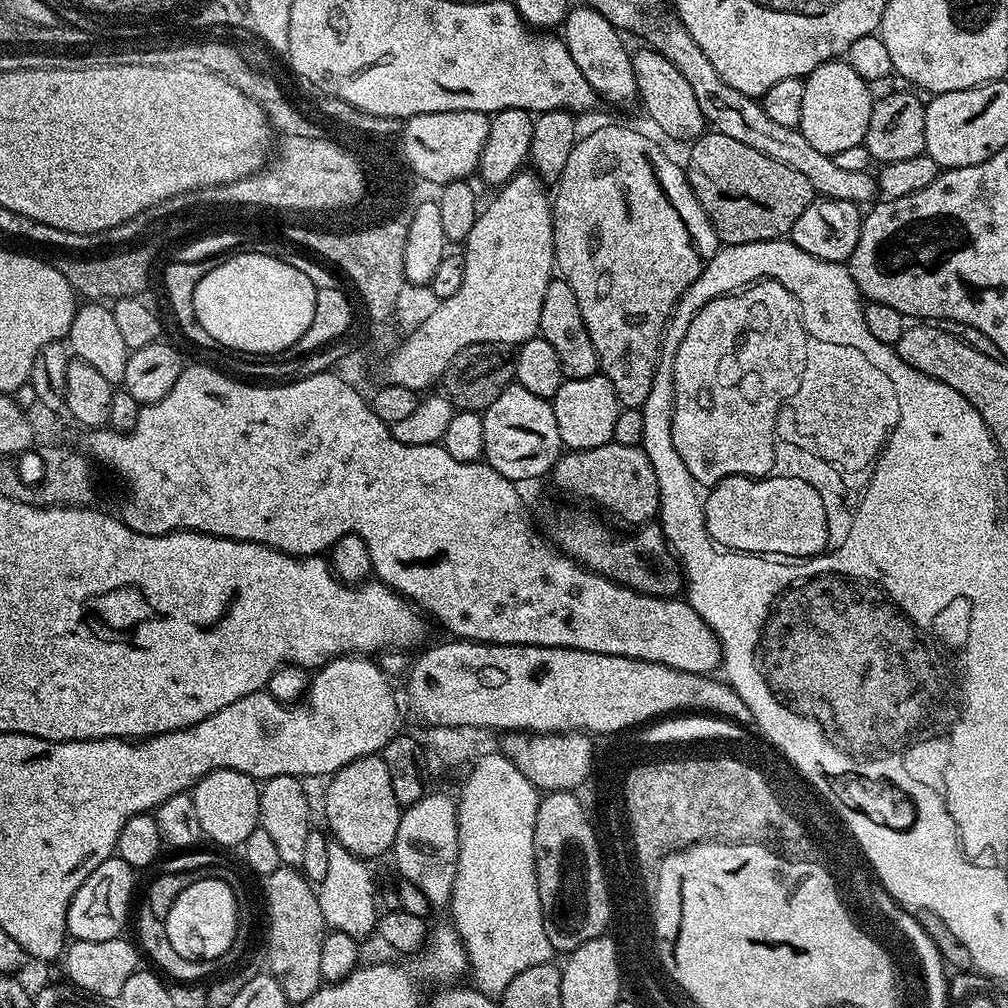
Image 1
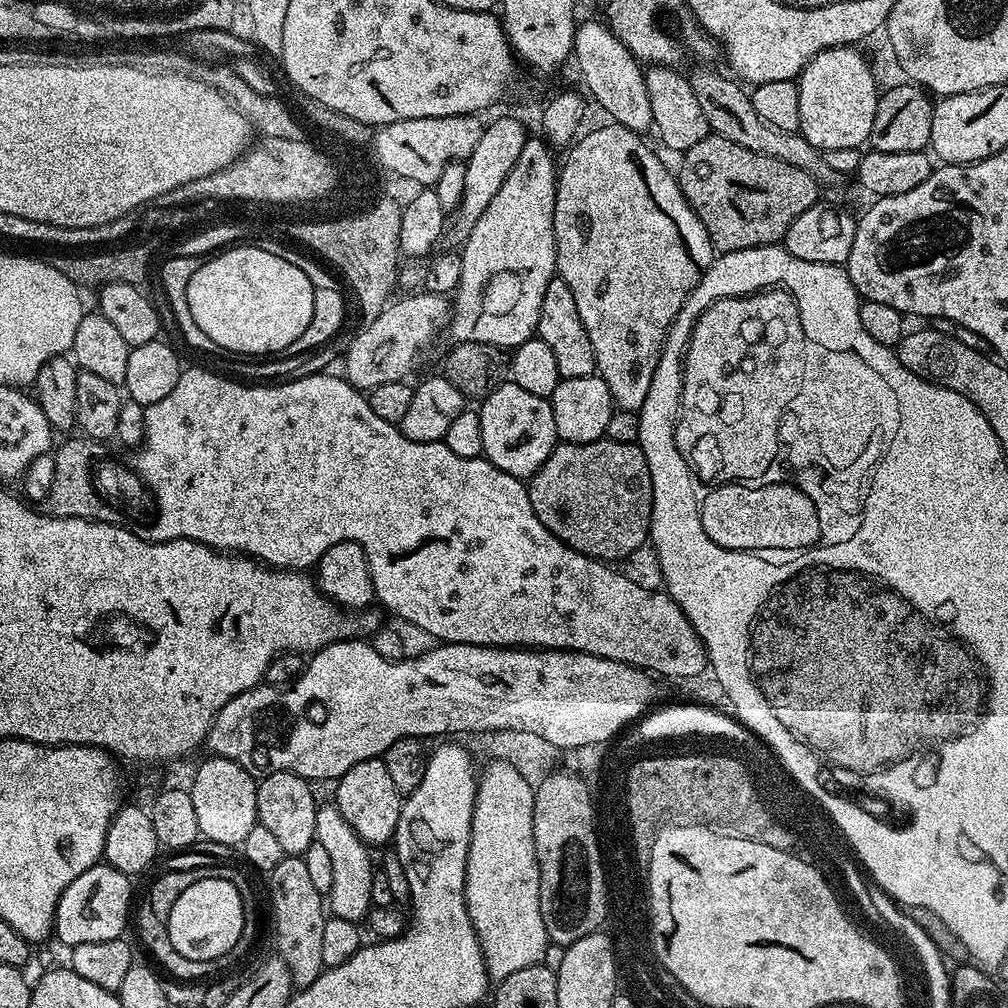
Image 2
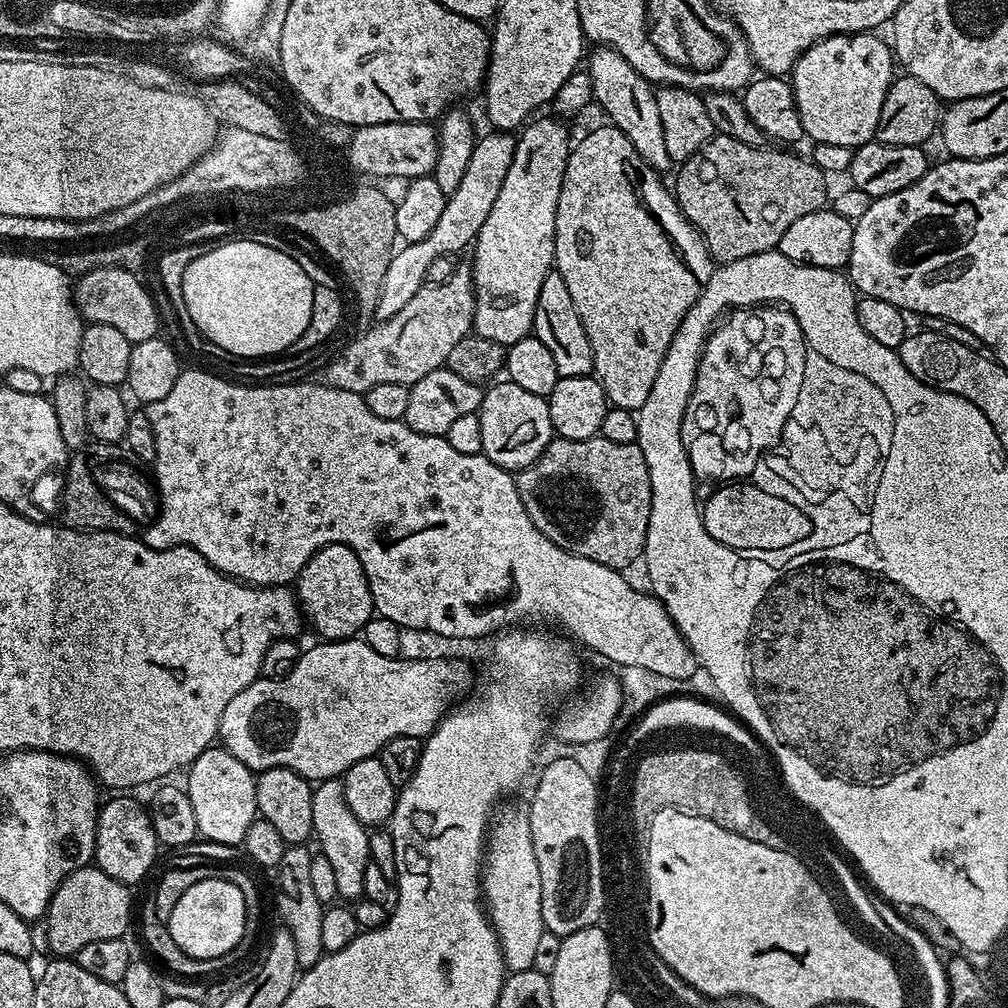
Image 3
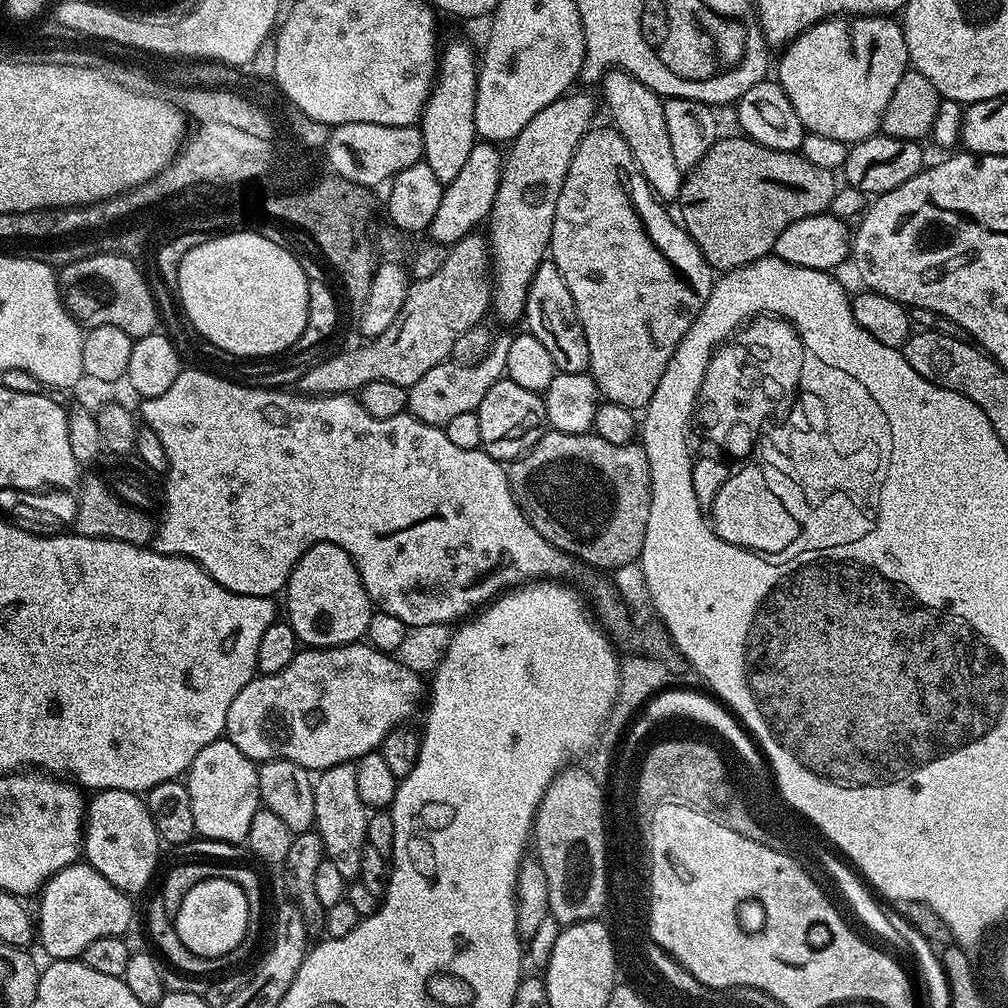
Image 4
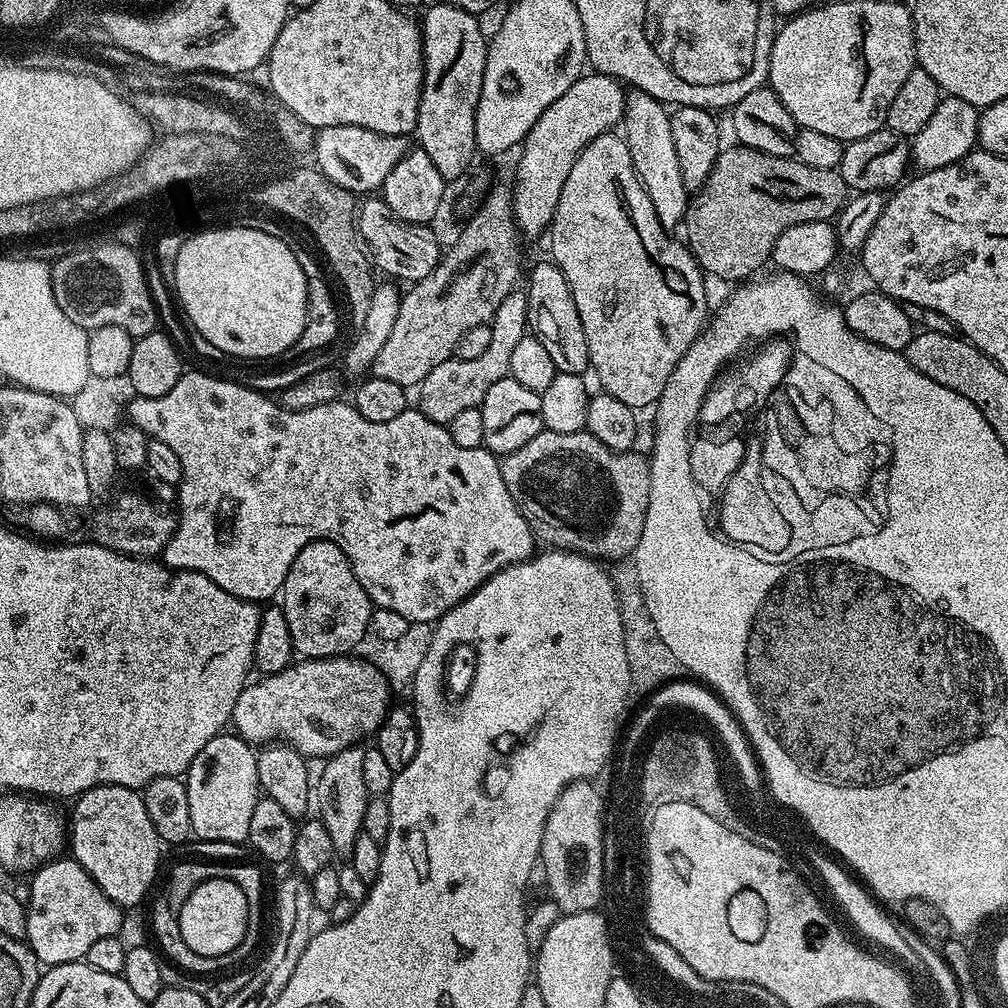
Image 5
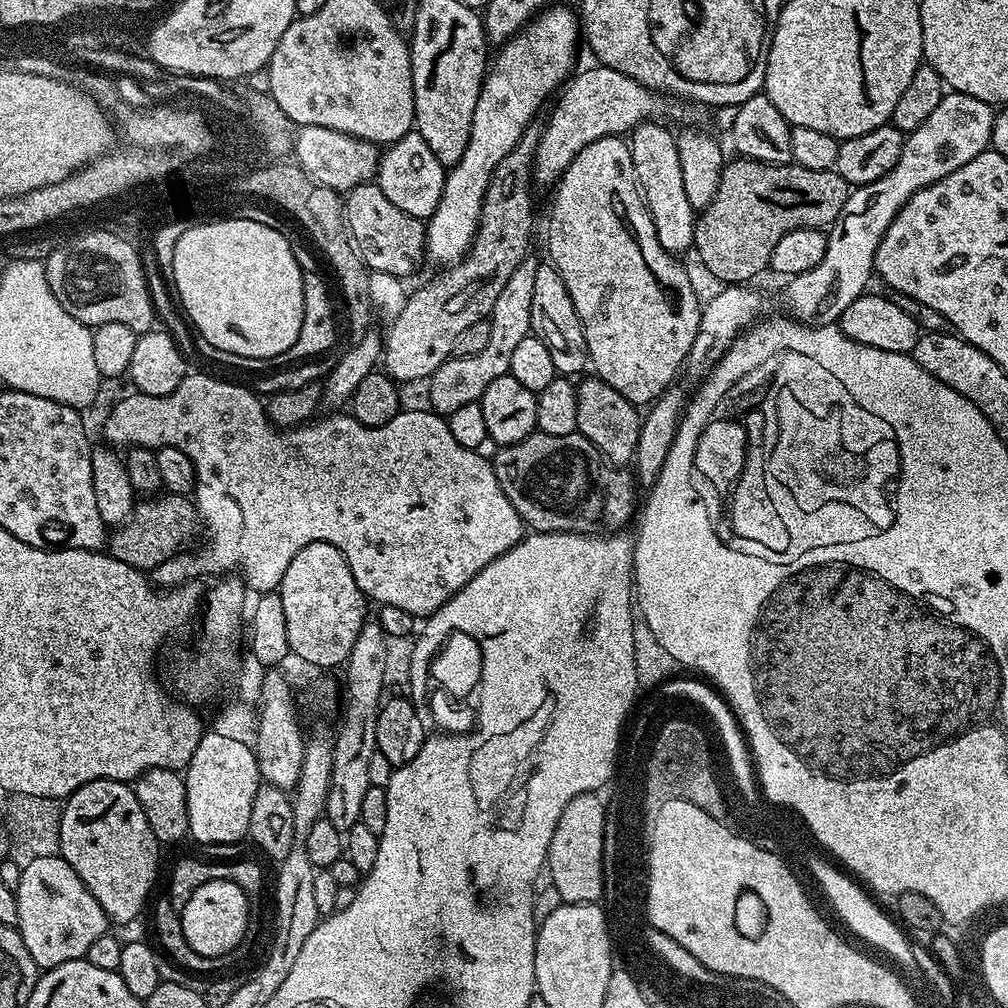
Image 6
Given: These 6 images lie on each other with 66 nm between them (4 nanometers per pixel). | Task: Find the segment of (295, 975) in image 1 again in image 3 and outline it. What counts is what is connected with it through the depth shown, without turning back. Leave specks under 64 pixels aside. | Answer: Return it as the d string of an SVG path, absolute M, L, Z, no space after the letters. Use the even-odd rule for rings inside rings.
M289 845L285 847L282 856L282 862L276 868L276 904L279 912L282 914L283 923L288 929L288 932L294 938L294 950L298 950L298 962L301 969L312 967L320 961L320 957L325 955L324 947L322 946L322 914L324 913L324 905L316 895L311 886L310 862L313 858L313 853L309 851L307 845Z

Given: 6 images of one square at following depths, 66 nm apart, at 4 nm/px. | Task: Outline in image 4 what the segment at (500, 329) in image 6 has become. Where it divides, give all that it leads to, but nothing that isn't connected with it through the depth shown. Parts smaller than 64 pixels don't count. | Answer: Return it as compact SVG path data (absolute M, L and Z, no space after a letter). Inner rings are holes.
M497 335L493 339L488 356L482 362L477 364L445 362L434 366L434 370L427 374L422 374L422 378L418 378L418 382L414 382L408 389L407 411L414 418L433 424L436 428L444 428L458 414L475 412L482 398L486 398L486 390L490 390L494 382L505 379L508 370L506 357L510 354L511 341L511 335Z

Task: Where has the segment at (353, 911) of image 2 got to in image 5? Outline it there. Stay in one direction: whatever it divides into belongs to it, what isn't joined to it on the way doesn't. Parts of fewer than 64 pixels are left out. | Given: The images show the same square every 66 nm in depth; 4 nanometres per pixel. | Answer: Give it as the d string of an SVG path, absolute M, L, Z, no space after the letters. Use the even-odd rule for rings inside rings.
M353 746L327 757L323 761L324 769L320 772L320 781L315 781L314 784L314 808L320 811L317 812L318 818L325 824L326 831L330 834L330 839L333 842L333 853L337 857L351 857L354 842L364 831L364 815L370 799L366 790L366 782L362 779L362 758L364 754L365 749L363 747Z

